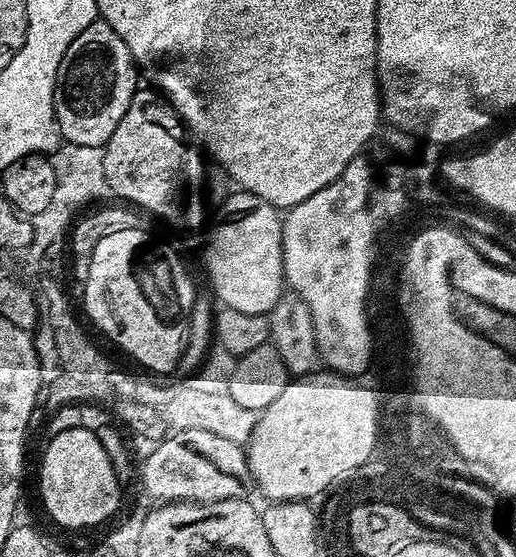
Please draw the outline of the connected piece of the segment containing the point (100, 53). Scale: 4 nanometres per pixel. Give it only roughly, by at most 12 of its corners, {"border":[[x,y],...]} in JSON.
{"border":[[105,19],[68,45],[54,120],[105,148],[140,90],[139,64]]}

